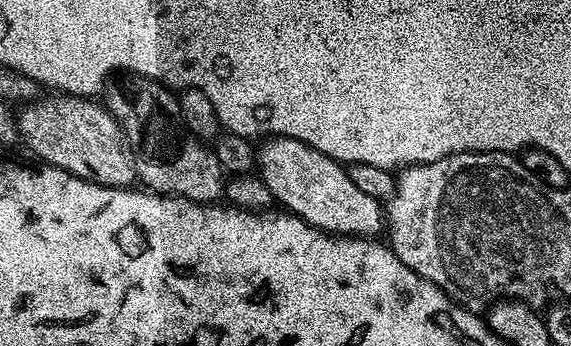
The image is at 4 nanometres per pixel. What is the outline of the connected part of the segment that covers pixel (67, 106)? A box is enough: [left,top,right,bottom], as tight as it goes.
[17,92,135,188]

